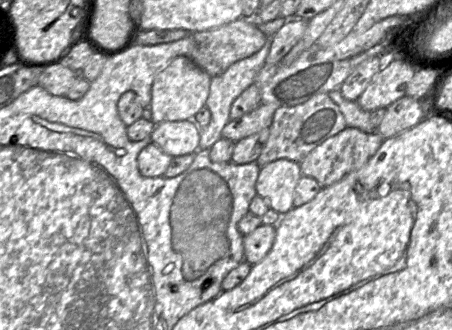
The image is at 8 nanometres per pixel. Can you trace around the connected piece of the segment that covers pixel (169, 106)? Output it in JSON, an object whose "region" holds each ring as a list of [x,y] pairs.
{"region":[[[179,56],[154,77],[150,110],[152,122],[193,120],[195,114],[205,106],[211,77],[187,56]]]}

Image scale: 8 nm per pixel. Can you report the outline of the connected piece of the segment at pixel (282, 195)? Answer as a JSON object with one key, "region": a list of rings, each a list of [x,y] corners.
{"region":[[[279,159],[261,167],[257,182],[257,195],[264,198],[280,215],[288,213],[294,206],[294,194],[302,177],[300,164]]]}

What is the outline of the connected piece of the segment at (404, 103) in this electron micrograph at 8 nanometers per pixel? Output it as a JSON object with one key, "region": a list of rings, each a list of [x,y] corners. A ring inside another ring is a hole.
{"region":[[[406,95],[386,108],[377,132],[383,139],[390,138],[416,126],[422,120],[423,113],[418,99]]]}

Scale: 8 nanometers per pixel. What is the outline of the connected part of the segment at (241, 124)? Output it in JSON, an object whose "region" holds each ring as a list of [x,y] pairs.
{"region":[[[261,104],[238,119],[230,120],[222,130],[222,137],[234,142],[268,129],[277,108]]]}

